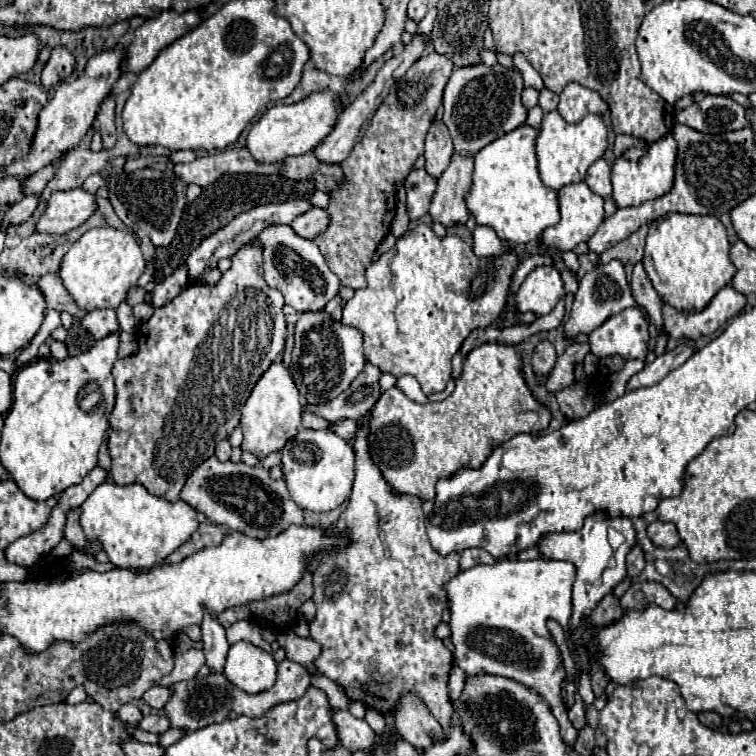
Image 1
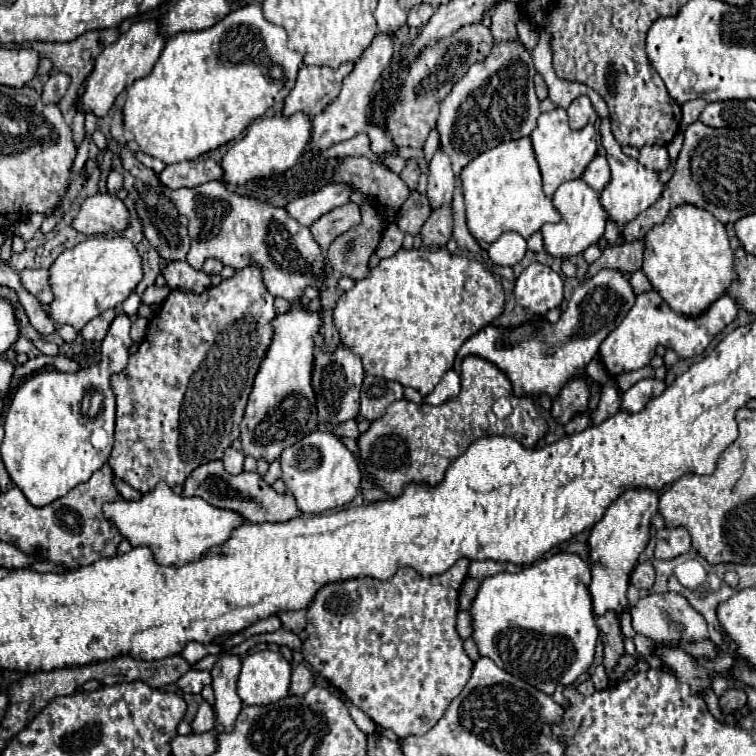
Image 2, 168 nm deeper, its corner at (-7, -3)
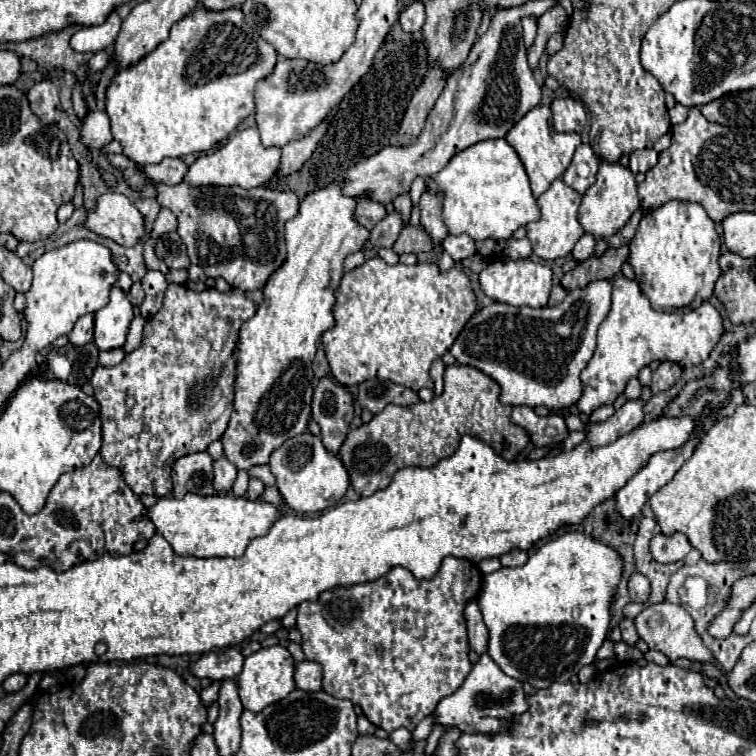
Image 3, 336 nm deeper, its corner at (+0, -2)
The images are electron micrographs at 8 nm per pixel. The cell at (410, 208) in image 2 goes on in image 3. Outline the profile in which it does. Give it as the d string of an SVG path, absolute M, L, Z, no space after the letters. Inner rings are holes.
M390 212L384 220L380 220L372 232L370 232L370 244L374 248L392 248L392 244L396 242L400 230L402 230L404 222L400 218L398 212Z

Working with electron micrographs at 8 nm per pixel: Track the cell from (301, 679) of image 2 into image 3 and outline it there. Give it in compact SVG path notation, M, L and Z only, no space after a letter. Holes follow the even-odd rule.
M302 660L296 664L296 686L306 692L322 690L322 666L312 660Z

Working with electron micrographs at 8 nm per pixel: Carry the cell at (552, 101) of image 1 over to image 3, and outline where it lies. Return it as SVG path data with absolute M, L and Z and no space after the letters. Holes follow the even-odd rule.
M602 162L600 170L596 174L596 182L582 196L580 224L584 226L586 234L594 236L594 240L608 238L608 236L616 234L620 228L624 228L624 224L630 220L630 216L636 208L640 208L640 198L638 198L634 174L630 172L630 168L624 168L620 164Z

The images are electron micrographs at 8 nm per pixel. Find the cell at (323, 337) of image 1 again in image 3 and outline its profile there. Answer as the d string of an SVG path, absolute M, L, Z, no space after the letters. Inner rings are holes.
M330 378L318 380L312 400L312 418L320 426L320 438L326 450L338 454L354 418L352 394Z

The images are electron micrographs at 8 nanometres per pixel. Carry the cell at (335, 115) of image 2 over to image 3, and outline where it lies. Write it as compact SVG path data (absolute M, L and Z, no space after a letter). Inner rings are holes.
M326 118L320 126L316 126L306 138L288 142L286 146L282 146L282 158L280 158L280 166L276 170L276 178L284 178L296 170L300 170L300 166L312 156L316 144L320 142L320 138L326 134L330 118Z

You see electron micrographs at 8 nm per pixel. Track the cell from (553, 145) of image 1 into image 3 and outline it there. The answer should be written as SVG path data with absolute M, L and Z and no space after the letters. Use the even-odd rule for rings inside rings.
M536 106L532 108L524 118L520 118L520 122L516 122L516 126L512 126L512 130L508 130L506 134L508 144L516 150L518 158L524 164L524 170L530 178L530 186L532 186L532 194L540 196L542 192L548 190L548 186L562 176L562 172L568 168L568 164L572 162L574 150L580 146L580 134L558 134L552 128L552 110L548 106Z

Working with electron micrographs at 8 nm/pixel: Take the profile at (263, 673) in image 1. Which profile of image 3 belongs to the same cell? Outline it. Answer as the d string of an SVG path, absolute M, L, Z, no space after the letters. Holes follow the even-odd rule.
M270 646L270 648L262 648L250 654L244 660L244 668L238 676L238 694L240 694L244 708L250 712L260 712L266 706L276 704L282 698L286 698L296 688L294 666L296 666L294 658L284 646Z

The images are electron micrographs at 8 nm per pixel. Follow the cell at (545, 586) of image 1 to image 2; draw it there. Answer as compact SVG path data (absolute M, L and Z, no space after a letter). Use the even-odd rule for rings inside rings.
M555 553L533 565L523 567L519 573L497 573L481 581L477 595L469 607L473 641L477 643L479 655L495 661L503 671L531 683L539 691L553 695L559 683L569 685L583 675L595 655L599 629L595 625L591 599L589 599L591 569L587 561L571 553Z

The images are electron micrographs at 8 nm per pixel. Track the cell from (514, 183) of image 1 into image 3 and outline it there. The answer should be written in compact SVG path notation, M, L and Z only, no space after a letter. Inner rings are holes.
M504 138L484 140L464 148L440 172L426 178L426 190L442 196L442 218L454 236L468 234L472 240L508 240L518 226L540 218L526 170Z

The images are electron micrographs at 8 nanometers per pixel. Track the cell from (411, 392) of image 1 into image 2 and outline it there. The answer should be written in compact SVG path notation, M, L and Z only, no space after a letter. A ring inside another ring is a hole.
M449 371L441 379L441 383L435 387L435 391L431 395L423 397L423 403L427 403L427 405L443 405L445 401L457 397L459 391L461 391L461 379L459 379L459 375L455 371Z

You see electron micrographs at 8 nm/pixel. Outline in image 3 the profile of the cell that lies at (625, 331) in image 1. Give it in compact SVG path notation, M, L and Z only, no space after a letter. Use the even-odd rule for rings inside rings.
M620 274L612 280L612 284L612 310L598 328L596 352L580 376L584 394L576 406L584 414L592 414L604 404L612 406L624 392L628 380L636 378L638 372L654 360L670 360L682 368L698 366L710 356L724 332L722 318L710 302L702 302L698 308L686 312L656 312L650 308L650 302L636 280Z

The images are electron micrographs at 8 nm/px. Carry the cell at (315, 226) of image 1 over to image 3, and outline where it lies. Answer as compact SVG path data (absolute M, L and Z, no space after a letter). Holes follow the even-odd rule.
M362 198L358 202L358 206L356 206L356 214L354 216L356 216L356 220L362 226L366 226L368 230L372 230L376 226L376 222L380 222L386 214L388 212L386 212L386 208L382 204L378 204L378 202L370 200L370 198Z

